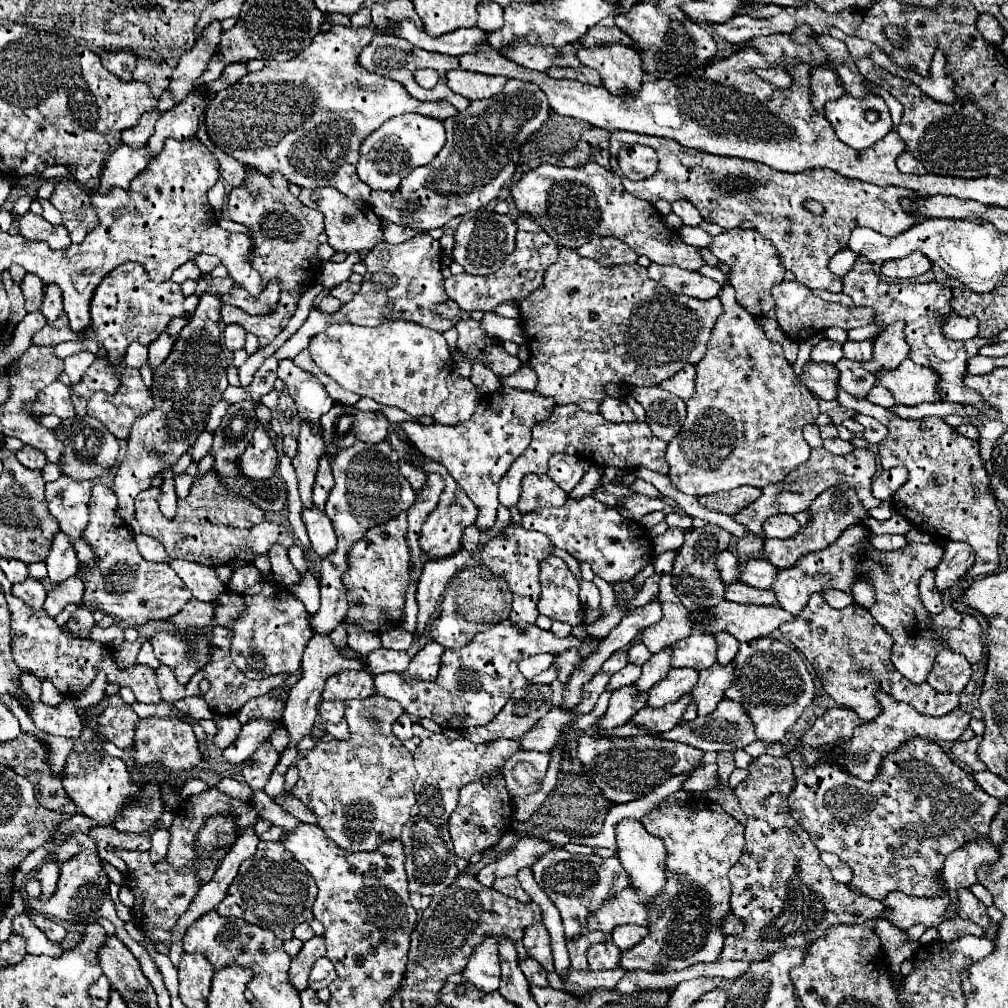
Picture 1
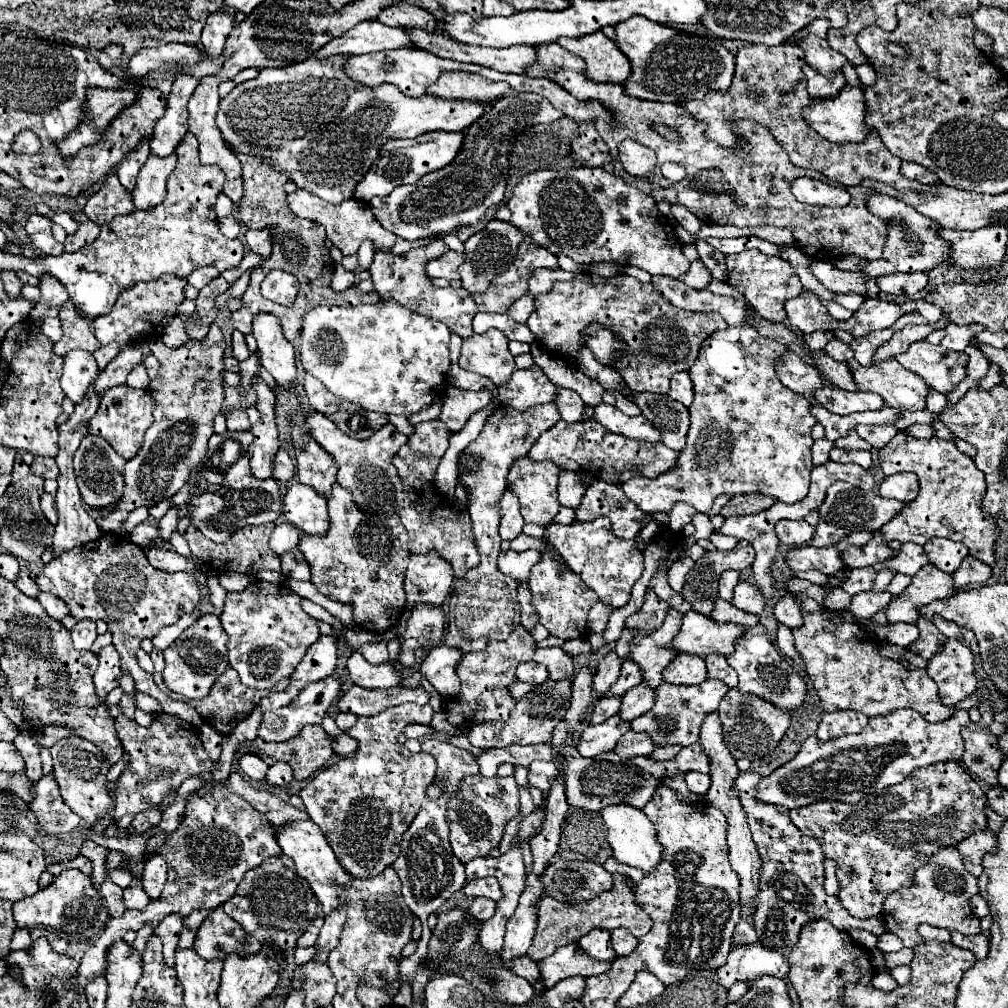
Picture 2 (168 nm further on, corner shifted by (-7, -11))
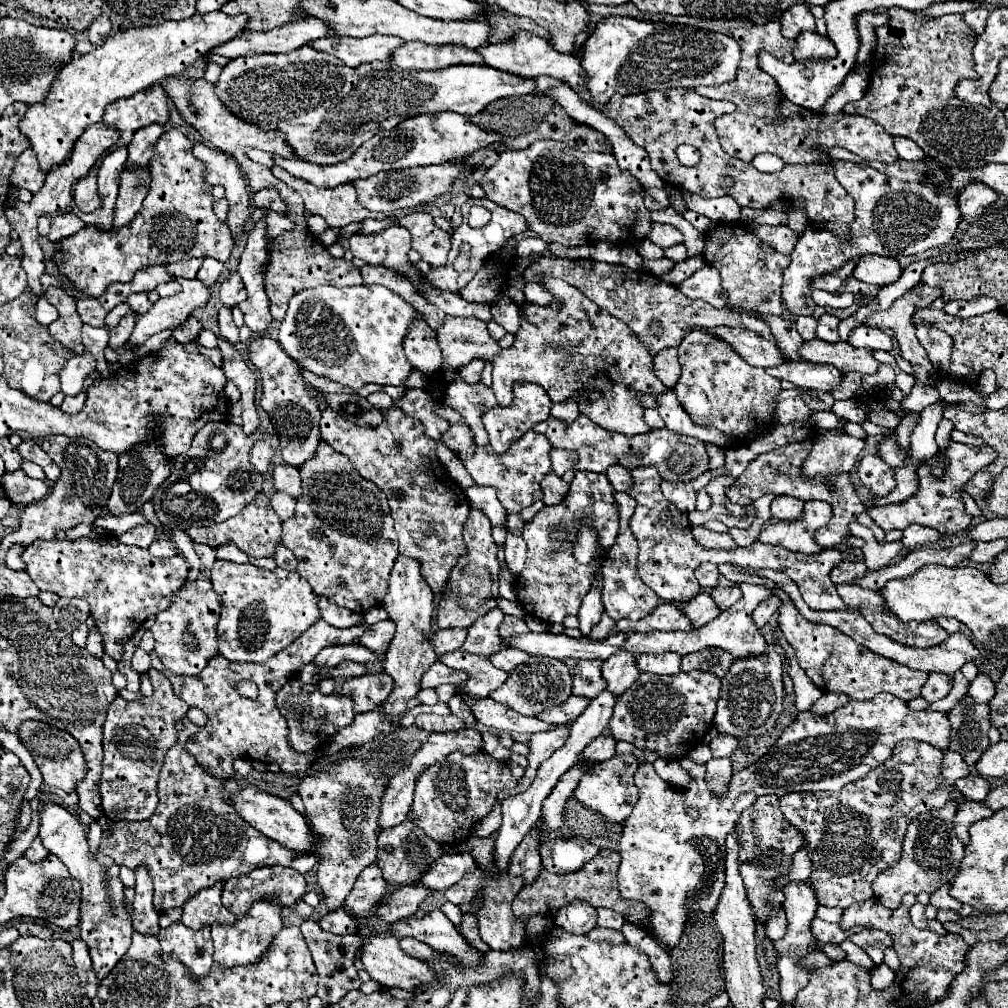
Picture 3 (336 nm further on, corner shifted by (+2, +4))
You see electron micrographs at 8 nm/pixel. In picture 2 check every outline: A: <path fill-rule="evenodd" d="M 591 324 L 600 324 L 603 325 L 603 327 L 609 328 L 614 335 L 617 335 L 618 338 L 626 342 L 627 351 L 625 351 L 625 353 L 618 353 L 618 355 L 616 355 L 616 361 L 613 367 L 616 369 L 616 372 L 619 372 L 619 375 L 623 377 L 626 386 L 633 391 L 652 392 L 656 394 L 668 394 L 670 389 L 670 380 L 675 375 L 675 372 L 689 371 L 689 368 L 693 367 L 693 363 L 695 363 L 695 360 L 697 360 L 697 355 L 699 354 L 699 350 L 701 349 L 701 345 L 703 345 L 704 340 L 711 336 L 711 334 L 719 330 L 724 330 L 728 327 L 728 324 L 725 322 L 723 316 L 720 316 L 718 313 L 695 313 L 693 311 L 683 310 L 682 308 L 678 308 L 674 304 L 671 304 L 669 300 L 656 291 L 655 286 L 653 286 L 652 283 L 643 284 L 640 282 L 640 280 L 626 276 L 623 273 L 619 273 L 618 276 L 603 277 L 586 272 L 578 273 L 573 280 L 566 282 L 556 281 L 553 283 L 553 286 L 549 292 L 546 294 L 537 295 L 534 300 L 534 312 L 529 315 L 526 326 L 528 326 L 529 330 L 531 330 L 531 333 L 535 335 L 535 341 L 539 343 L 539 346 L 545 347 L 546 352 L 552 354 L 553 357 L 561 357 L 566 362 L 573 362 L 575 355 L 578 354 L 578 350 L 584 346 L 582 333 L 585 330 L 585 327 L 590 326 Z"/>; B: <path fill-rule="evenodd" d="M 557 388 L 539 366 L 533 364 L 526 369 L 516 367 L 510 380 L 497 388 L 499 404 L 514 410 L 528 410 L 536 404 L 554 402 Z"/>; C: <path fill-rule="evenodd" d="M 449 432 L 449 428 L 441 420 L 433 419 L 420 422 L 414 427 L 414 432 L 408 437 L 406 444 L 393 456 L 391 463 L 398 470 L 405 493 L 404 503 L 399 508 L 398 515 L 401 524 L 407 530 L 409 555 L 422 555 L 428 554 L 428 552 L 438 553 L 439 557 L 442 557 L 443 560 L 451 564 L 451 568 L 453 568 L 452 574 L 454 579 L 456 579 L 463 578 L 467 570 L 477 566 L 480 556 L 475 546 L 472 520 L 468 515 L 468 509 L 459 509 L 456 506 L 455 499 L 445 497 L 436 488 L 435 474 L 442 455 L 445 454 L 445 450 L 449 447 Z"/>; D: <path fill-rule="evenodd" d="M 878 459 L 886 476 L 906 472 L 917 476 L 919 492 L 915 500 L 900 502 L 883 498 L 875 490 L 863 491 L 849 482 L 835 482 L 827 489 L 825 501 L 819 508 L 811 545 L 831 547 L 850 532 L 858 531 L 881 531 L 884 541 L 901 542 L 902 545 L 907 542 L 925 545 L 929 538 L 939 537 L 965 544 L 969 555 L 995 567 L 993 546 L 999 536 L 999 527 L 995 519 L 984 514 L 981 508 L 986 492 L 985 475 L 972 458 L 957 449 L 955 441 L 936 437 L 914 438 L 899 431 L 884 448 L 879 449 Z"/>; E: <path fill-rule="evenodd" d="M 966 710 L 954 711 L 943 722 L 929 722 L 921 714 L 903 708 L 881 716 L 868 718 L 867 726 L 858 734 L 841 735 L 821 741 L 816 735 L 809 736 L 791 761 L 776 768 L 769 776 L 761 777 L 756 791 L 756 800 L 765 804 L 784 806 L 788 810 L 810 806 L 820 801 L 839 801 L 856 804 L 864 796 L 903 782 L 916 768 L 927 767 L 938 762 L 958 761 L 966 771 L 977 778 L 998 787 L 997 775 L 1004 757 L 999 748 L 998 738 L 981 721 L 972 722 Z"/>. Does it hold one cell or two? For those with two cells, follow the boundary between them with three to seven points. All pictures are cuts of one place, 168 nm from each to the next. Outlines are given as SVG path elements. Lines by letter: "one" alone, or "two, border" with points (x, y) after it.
A: one
B: one
C: one
D: two, border (907, 505), (887, 521), (880, 530)
E: two, border (969, 720), (960, 732), (963, 743), (960, 761)

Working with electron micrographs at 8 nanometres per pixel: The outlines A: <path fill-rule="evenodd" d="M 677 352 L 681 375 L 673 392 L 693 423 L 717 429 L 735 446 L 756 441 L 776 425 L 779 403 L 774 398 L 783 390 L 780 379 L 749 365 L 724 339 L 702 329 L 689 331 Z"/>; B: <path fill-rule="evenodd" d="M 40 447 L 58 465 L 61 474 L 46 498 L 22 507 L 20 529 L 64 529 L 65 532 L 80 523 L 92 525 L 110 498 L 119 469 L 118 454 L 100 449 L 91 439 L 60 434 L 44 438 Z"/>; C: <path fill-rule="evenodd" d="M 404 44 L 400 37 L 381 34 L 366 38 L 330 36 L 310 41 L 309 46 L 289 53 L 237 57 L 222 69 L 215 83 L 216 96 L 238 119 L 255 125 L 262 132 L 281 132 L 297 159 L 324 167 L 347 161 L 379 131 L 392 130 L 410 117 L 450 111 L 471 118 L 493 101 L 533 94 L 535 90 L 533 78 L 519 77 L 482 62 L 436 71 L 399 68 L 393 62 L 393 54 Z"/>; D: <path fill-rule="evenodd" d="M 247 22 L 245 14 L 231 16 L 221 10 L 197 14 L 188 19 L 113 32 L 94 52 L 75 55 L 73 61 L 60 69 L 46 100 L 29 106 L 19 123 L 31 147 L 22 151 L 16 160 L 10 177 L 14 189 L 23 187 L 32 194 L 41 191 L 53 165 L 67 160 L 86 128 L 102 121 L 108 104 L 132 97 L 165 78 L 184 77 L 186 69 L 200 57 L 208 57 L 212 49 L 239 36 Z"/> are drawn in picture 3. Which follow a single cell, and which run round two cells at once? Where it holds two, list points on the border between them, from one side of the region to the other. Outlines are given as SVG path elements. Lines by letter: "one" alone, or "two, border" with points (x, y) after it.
A: one
B: one
C: two, border (308, 46), (334, 55), (352, 67), (376, 60), (392, 62)
D: two, border (30, 148), (35, 153), (38, 164), (43, 169), (49, 170)

